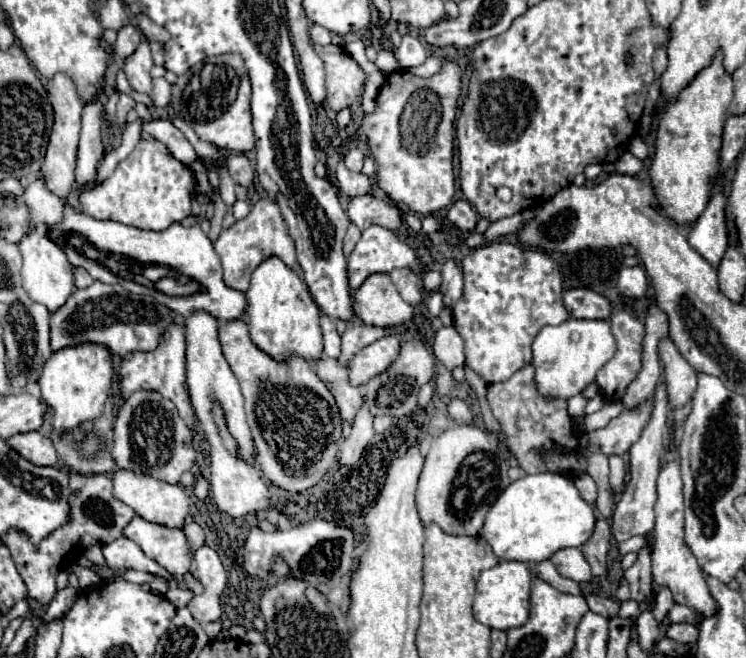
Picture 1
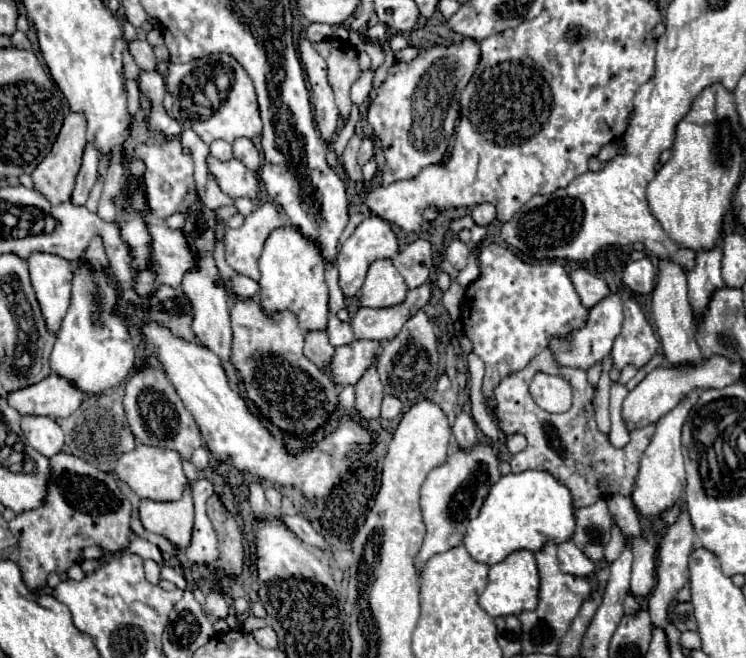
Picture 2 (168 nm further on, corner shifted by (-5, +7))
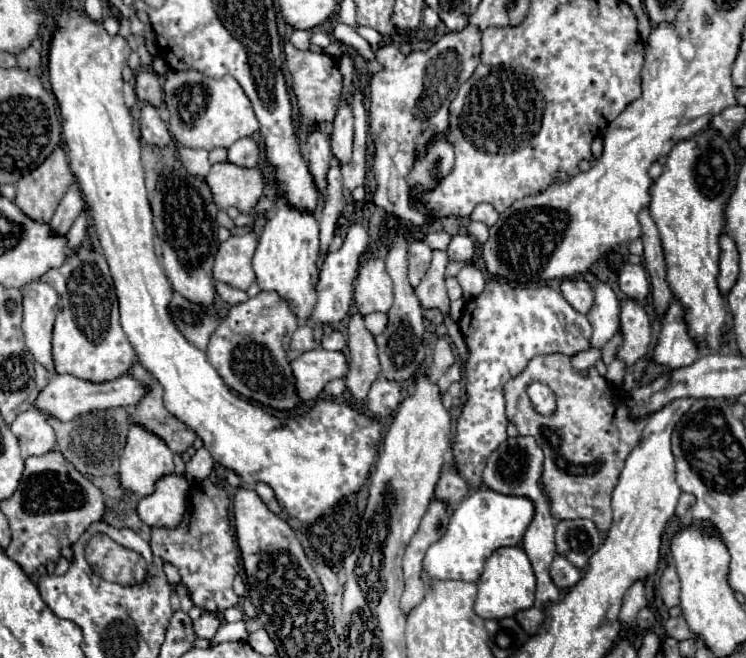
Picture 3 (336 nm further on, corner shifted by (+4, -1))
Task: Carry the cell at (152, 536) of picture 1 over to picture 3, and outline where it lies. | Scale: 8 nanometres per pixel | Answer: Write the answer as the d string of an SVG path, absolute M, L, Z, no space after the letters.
M171 474L157 482L157 490L137 504L139 518L149 528L175 528L183 520L187 508L189 484L183 476Z

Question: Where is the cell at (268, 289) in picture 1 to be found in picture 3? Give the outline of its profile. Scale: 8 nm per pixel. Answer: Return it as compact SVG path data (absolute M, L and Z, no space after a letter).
M283 204L275 216L263 228L259 238L259 246L253 256L253 272L257 276L257 284L261 290L275 290L299 320L309 320L311 310L315 306L315 286L319 282L317 270L317 254L319 254L319 224L315 216L293 210Z

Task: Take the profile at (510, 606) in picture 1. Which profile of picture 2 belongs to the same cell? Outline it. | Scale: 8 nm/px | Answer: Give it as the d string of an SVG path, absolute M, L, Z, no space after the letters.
M516 550L488 570L488 586L482 592L478 602L494 618L496 616L520 614L524 610L534 610L536 608L538 590L540 590L540 578L538 578L538 568L536 568L534 554L530 550Z

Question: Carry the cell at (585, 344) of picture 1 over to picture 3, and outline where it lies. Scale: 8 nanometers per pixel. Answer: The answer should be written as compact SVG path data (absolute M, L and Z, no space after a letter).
M609 284L595 288L595 304L589 310L589 322L593 328L591 348L603 348L619 330L619 300Z

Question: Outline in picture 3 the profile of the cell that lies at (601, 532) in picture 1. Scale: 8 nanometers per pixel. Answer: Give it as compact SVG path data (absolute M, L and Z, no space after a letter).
M561 520L555 530L557 552L579 570L587 570L587 558L601 546L601 536L591 520Z

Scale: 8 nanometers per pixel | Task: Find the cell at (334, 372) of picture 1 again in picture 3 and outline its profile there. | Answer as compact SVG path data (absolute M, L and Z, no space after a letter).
M303 324L295 330L293 340L291 340L291 350L289 350L289 360L295 360L301 352L313 350L317 346L317 342L313 340L313 326Z

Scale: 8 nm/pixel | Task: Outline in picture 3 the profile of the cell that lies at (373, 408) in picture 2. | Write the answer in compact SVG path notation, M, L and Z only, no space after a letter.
M353 314L349 322L349 374L345 386L357 406L363 406L371 384L379 378L379 358L373 336L363 326L363 316Z

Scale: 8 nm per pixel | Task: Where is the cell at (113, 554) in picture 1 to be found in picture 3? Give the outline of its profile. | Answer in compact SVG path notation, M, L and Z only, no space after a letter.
M203 612L201 618L197 622L193 622L195 634L199 638L207 638L207 640L211 640L215 636L219 626L221 626L221 618L215 612Z

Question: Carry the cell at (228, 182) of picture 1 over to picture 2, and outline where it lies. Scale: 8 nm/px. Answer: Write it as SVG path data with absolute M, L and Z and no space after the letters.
M224 140L212 142L210 150L212 150L214 158L220 158L220 160L230 160L232 158L232 146L228 142L224 142Z

